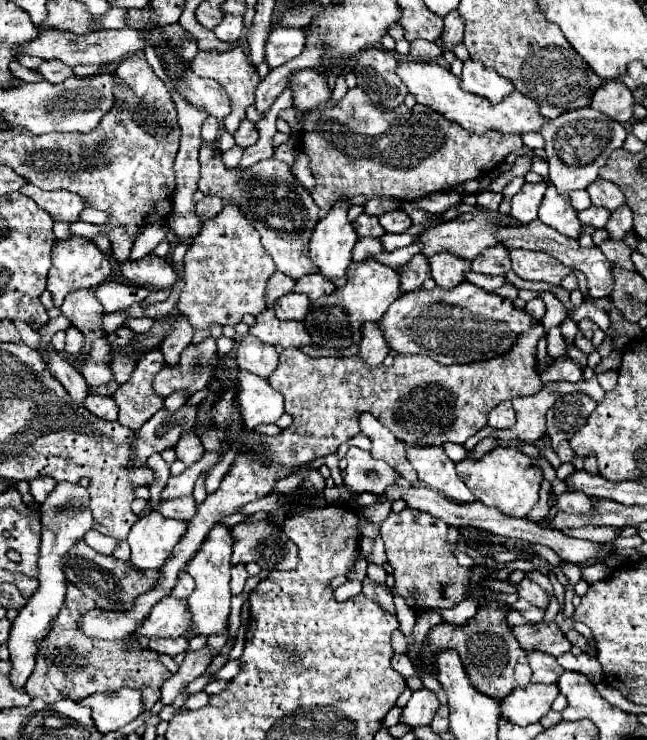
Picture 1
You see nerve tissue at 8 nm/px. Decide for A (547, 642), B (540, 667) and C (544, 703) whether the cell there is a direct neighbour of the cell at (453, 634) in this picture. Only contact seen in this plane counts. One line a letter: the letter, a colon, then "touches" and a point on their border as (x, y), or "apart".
A: touches (518, 641)
B: touches (529, 666)
C: touches (512, 691)

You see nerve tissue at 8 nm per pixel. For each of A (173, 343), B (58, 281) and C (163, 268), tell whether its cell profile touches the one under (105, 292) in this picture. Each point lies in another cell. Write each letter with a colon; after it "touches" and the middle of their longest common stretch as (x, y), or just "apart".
A: apart
B: touches (103, 283)
C: touches (138, 285)

